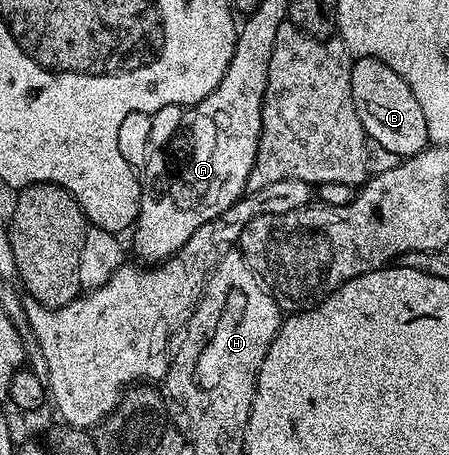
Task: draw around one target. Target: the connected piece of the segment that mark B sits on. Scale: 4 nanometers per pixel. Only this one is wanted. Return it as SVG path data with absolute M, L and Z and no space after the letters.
M356 58L351 64L351 84L353 85L353 105L357 105L357 117L361 117L363 132L370 142L385 145L389 153L397 153L401 157L416 155L428 146L427 130L425 129L425 113L421 113L421 105L417 105L417 97L413 97L413 89L389 65L376 59Z

